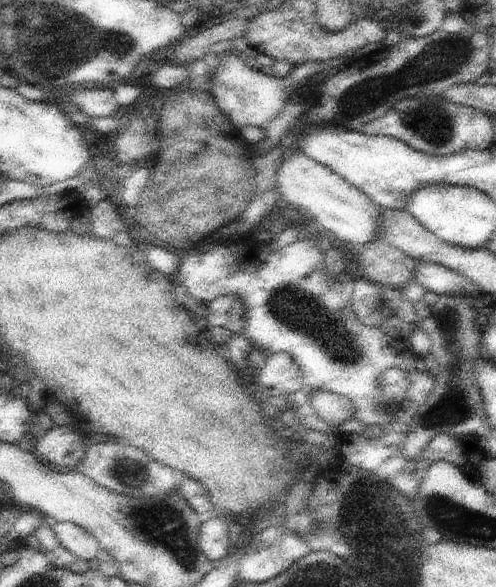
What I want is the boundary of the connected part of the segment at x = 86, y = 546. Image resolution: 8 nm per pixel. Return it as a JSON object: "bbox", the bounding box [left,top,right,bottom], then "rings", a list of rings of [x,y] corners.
{"bbox":[52,521,102,560],"rings":[[[59,521],[52,526],[61,546],[85,560],[92,560],[102,551],[99,540],[86,528],[69,521]]]}

